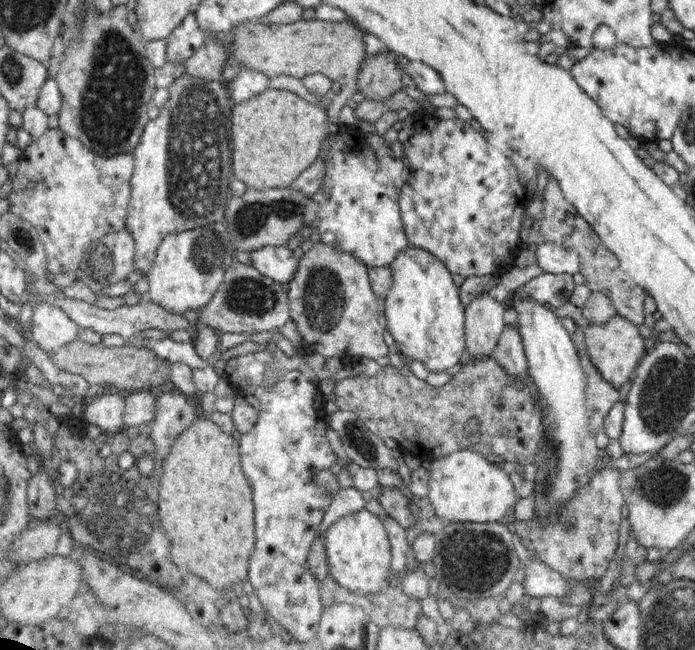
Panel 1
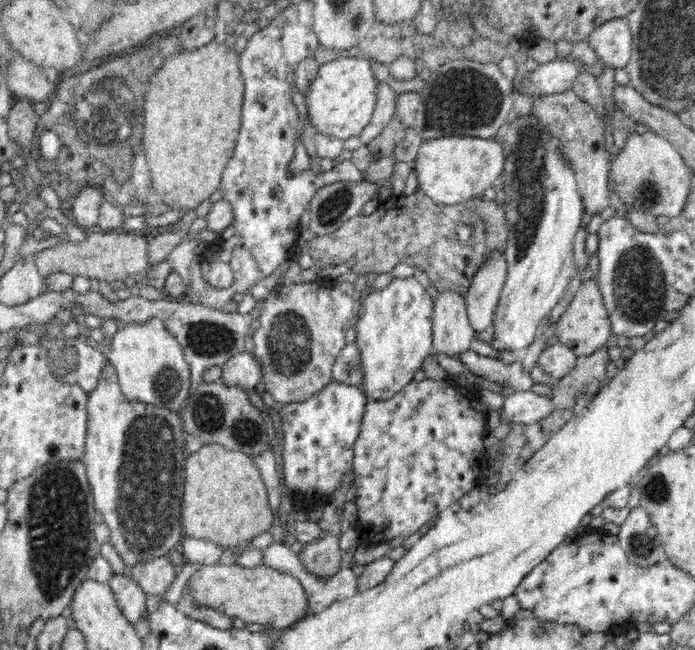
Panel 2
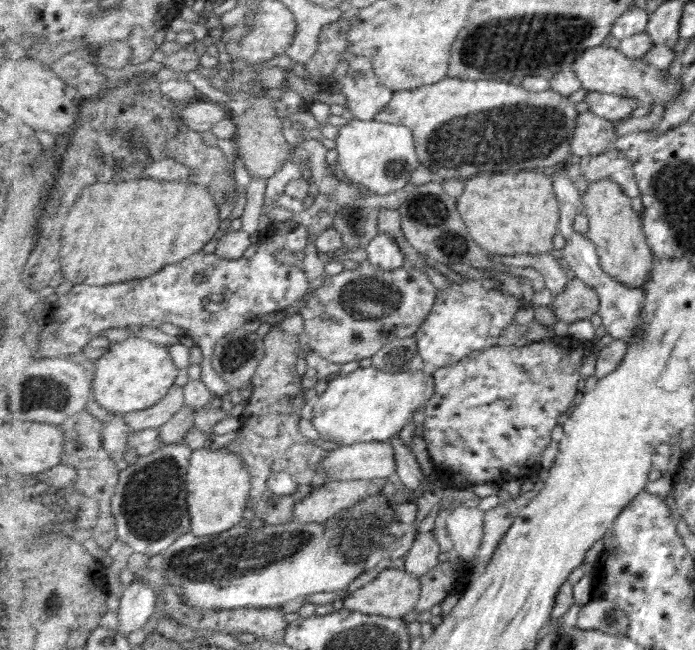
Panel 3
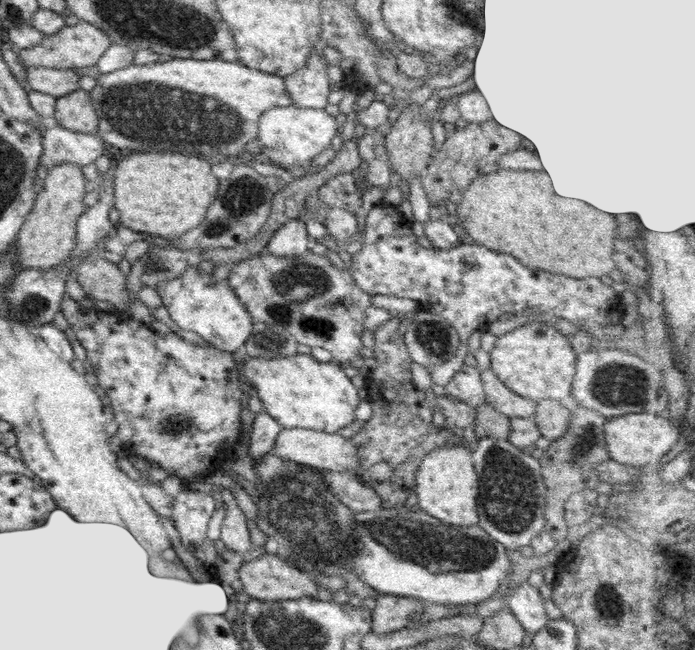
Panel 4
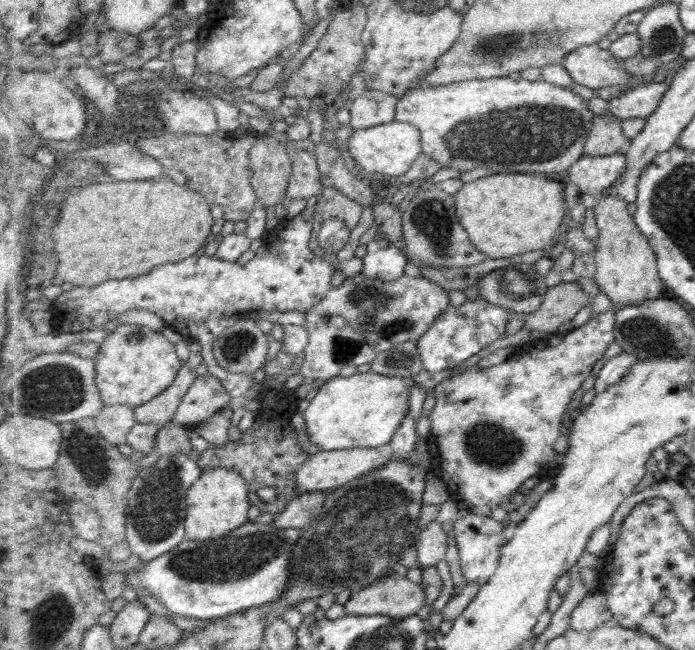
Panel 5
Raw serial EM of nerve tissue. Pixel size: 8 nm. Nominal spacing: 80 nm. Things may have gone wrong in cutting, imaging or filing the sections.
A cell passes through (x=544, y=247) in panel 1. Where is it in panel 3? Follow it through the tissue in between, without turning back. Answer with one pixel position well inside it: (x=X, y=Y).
(x=465, y=525)

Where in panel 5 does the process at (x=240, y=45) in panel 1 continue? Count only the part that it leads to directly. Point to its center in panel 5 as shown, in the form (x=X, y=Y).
(x=627, y=271)

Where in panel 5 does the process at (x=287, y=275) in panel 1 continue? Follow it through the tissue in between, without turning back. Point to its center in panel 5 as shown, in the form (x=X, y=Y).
(x=383, y=261)

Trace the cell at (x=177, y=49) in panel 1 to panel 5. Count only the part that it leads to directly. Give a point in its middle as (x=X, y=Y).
(x=641, y=101)

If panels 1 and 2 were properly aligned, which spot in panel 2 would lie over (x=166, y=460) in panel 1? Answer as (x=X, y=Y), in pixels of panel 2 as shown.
(x=147, y=168)

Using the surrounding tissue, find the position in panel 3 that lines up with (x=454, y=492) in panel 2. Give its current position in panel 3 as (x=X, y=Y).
(x=537, y=441)

